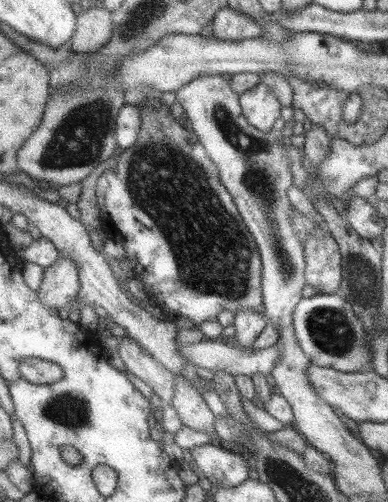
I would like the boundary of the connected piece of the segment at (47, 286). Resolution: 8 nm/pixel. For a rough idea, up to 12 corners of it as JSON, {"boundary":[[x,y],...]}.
{"boundary":[[61,257],[42,272],[37,298],[69,306],[79,287],[76,266]]}

